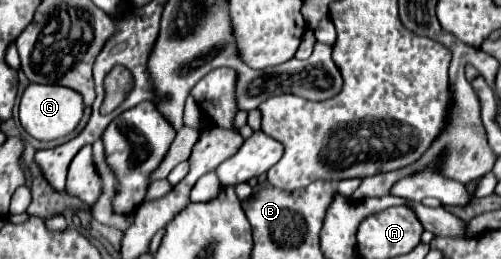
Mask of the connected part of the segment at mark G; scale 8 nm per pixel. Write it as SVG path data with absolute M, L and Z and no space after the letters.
M29 84L19 102L19 122L37 140L57 140L75 130L83 116L81 94L57 84Z

